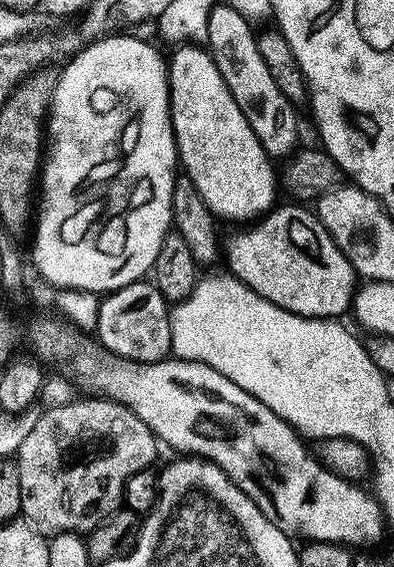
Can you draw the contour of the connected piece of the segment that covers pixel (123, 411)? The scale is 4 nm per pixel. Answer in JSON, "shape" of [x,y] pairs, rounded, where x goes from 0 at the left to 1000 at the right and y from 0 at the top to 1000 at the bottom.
{"shape":[[[277,704],[188,705],[170,705],[165,714],[137,714],[107,737],[99,734],[81,753],[81,767],[61,774],[41,801],[51,854],[61,864],[56,912],[119,951],[135,951],[152,940],[239,940],[244,929],[305,903],[327,848],[373,832],[406,794],[406,780],[376,746],[365,746],[365,739],[348,735],[320,714]]]}

